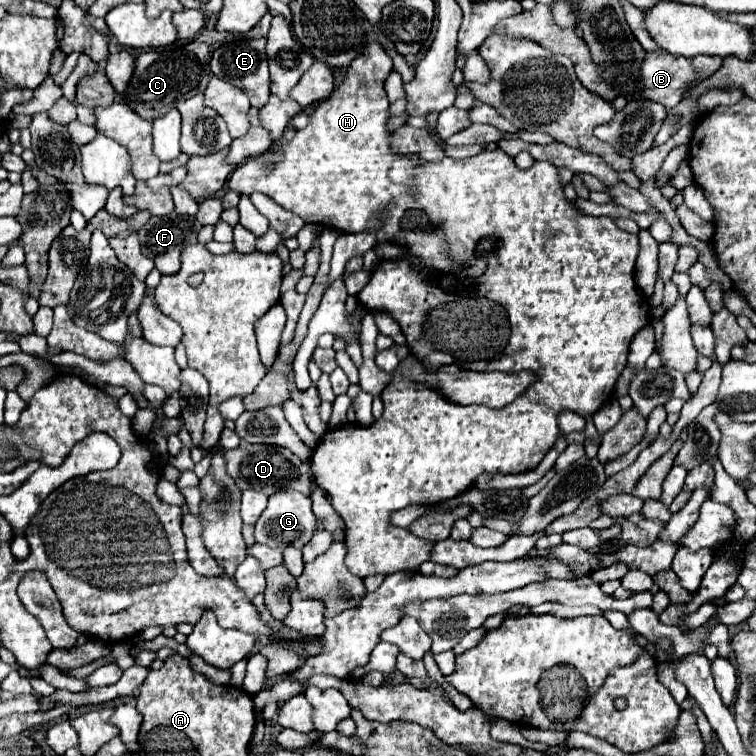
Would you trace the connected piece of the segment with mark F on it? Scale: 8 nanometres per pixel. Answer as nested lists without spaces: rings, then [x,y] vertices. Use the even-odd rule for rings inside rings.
[[[165,215],[151,217],[143,229],[139,229],[141,251],[153,259],[155,267],[163,275],[173,275],[181,267],[181,251],[185,243],[197,243],[201,223],[189,215]]]

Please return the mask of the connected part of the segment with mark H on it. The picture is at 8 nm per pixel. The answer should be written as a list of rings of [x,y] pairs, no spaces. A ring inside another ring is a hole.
[[[369,41],[365,43],[363,51],[359,57],[355,57],[347,69],[347,75],[343,79],[343,83],[339,87],[335,87],[335,91],[317,105],[317,109],[313,111],[309,123],[305,129],[299,129],[295,133],[295,137],[283,145],[283,161],[279,161],[279,149],[281,145],[273,145],[269,151],[265,151],[259,157],[251,157],[247,159],[243,165],[239,165],[231,179],[229,179],[229,189],[237,191],[239,195],[251,195],[253,191],[261,191],[265,195],[269,195],[275,203],[279,203],[281,207],[285,207],[287,211],[299,215],[305,223],[313,223],[313,225],[321,225],[321,227],[333,227],[333,229],[341,229],[347,233],[357,233],[357,231],[365,231],[365,223],[367,219],[377,213],[383,211],[383,221],[377,229],[377,241],[389,241],[399,245],[401,249],[409,251],[413,257],[423,259],[421,267],[431,271],[431,275],[423,275],[421,277],[421,269],[419,267],[411,267],[409,261],[405,257],[401,259],[391,259],[391,261],[379,261],[377,269],[373,269],[369,283],[363,287],[363,291],[357,295],[359,301],[369,307],[369,311],[387,311],[393,319],[397,319],[397,323],[401,325],[405,337],[407,337],[407,347],[409,353],[413,357],[417,357],[423,367],[427,371],[435,371],[441,365],[457,365],[459,369],[467,369],[467,371],[503,371],[503,373],[515,373],[515,371],[531,371],[535,373],[535,381],[531,383],[531,387],[519,395],[519,399],[515,399],[515,403],[503,407],[503,409],[489,409],[483,405],[457,405],[447,401],[445,397],[441,397],[437,391],[425,387],[423,383],[415,383],[411,379],[405,377],[395,377],[391,381],[391,385],[387,385],[381,391],[381,399],[383,399],[383,415],[373,421],[369,427],[361,427],[361,425],[351,425],[345,423],[343,427],[337,429],[329,429],[317,443],[317,449],[311,457],[311,471],[315,477],[315,483],[319,483],[319,487],[323,487],[327,491],[327,495],[331,497],[333,509],[343,517],[345,521],[345,547],[347,547],[347,555],[345,555],[345,565],[347,569],[357,575],[357,577],[367,577],[367,575],[389,575],[389,573],[397,573],[397,571],[417,571],[419,565],[423,561],[429,559],[431,547],[433,543],[427,539],[419,539],[415,535],[411,535],[411,531],[407,529],[399,529],[393,527],[389,523],[389,515],[397,509],[403,509],[407,505],[437,505],[443,501],[449,501],[457,495],[461,495],[463,491],[467,491],[471,487],[471,483],[481,475],[481,473],[523,473],[523,471],[531,471],[535,469],[541,459],[545,457],[545,453],[555,445],[557,435],[559,435],[559,427],[557,427],[557,415],[561,409],[571,409],[575,413],[595,413],[603,403],[607,403],[613,395],[615,389],[615,381],[621,375],[621,371],[627,365],[627,353],[629,353],[629,345],[631,339],[635,337],[637,331],[641,331],[645,325],[651,323],[651,305],[645,297],[639,295],[637,287],[635,287],[635,279],[633,279],[633,271],[635,271],[635,259],[639,253],[639,241],[637,235],[631,235],[627,231],[621,231],[615,221],[611,217],[587,217],[583,215],[571,201],[565,199],[563,195],[563,187],[559,183],[559,169],[551,167],[551,163],[543,163],[543,161],[535,161],[531,169],[519,169],[513,163],[513,157],[509,157],[505,151],[495,149],[495,151],[483,151],[475,157],[469,159],[449,159],[445,157],[441,163],[421,163],[421,165],[413,165],[409,161],[409,157],[399,157],[389,149],[389,133],[385,131],[385,123],[389,119],[389,101],[383,89],[383,81],[385,77],[391,73],[393,69],[393,61],[391,57],[383,51],[383,47],[377,41]],[[269,159],[277,159],[275,171],[267,173],[267,165]]]

